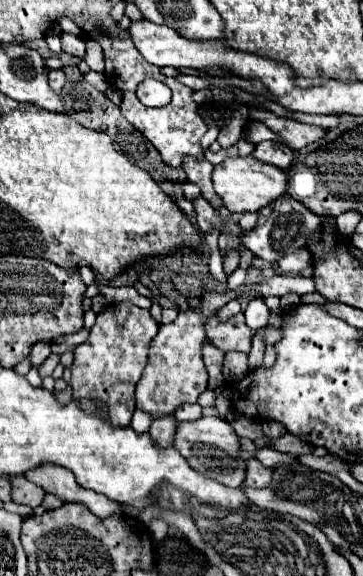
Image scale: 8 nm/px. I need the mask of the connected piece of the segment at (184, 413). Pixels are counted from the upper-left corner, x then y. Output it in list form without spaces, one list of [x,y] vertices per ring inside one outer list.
[[[193,403],[193,405],[183,405],[183,407],[177,411],[175,421],[177,421],[177,425],[179,425],[179,423],[183,423],[183,421],[195,421],[195,419],[199,419],[199,417],[201,417],[201,407],[199,407],[197,403]]]

